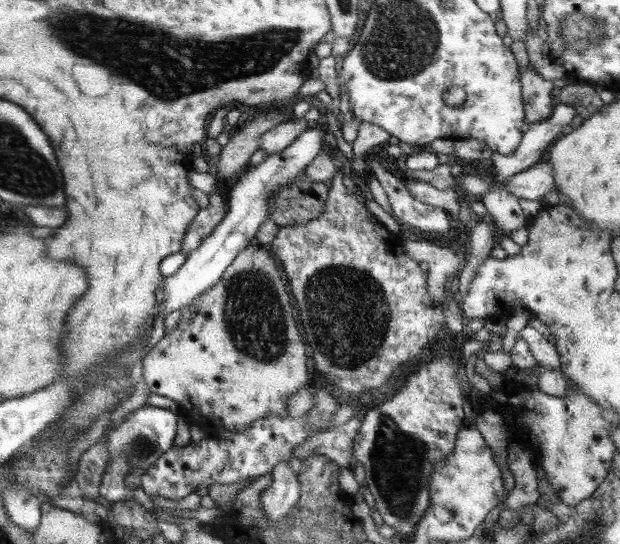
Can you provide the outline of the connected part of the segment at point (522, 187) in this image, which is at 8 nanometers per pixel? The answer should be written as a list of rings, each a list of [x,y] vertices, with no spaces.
[[[549,160],[534,164],[530,169],[510,177],[505,183],[505,187],[519,200],[540,200],[547,192],[556,190]]]

